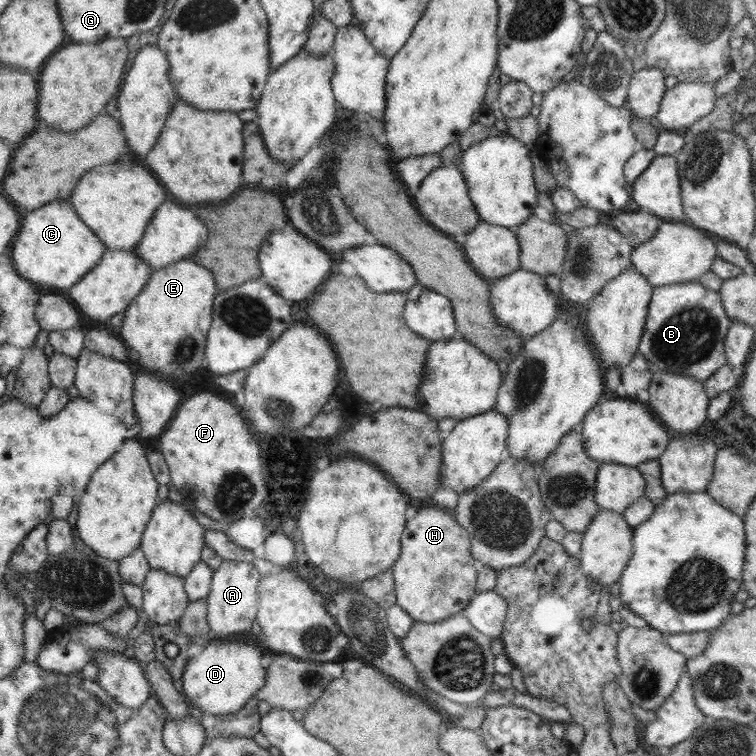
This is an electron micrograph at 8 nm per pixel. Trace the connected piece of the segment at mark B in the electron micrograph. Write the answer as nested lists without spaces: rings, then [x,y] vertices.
[[[697,281],[653,287],[638,353],[656,364],[658,371],[690,376],[704,383],[727,363],[724,342],[732,320],[728,318],[718,291]]]

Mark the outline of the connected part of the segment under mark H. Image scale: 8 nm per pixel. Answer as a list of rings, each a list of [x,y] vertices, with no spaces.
[[[435,506],[412,509],[414,517],[406,523],[402,538],[402,550],[391,567],[395,582],[396,604],[415,621],[433,624],[452,615],[462,614],[470,599],[476,594],[478,561],[471,553],[471,536],[454,519],[451,511]]]

